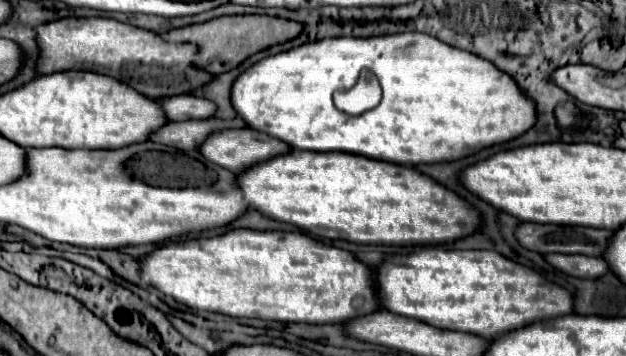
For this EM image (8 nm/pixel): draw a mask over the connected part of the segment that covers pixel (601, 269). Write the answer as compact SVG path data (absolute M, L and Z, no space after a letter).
M543 256L543 258L553 268L577 278L597 278L609 270L603 258L589 256Z

